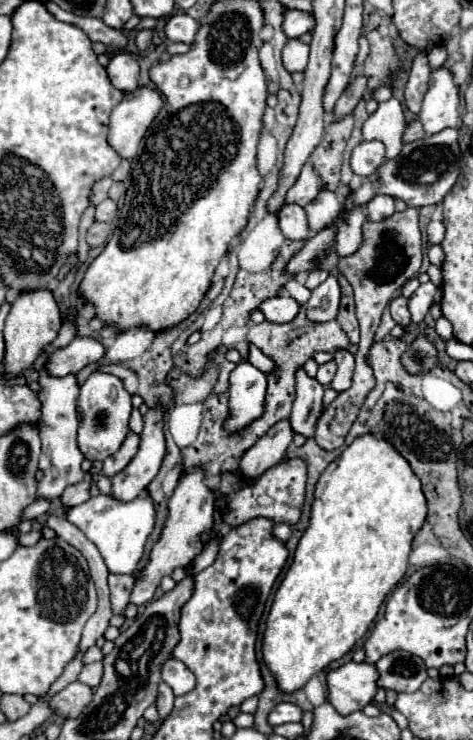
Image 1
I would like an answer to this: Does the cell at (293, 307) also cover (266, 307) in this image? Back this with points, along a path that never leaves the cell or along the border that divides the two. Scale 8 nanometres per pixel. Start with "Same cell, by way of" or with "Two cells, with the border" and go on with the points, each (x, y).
Same cell, by way of (281, 305)

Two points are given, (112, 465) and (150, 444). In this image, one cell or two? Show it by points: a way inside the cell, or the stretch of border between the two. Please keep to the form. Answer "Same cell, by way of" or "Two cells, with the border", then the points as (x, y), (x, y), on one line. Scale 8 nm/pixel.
Two cells, with the border (112, 479), (113, 476), (119, 474), (131, 462), (139, 451), (140, 436)

